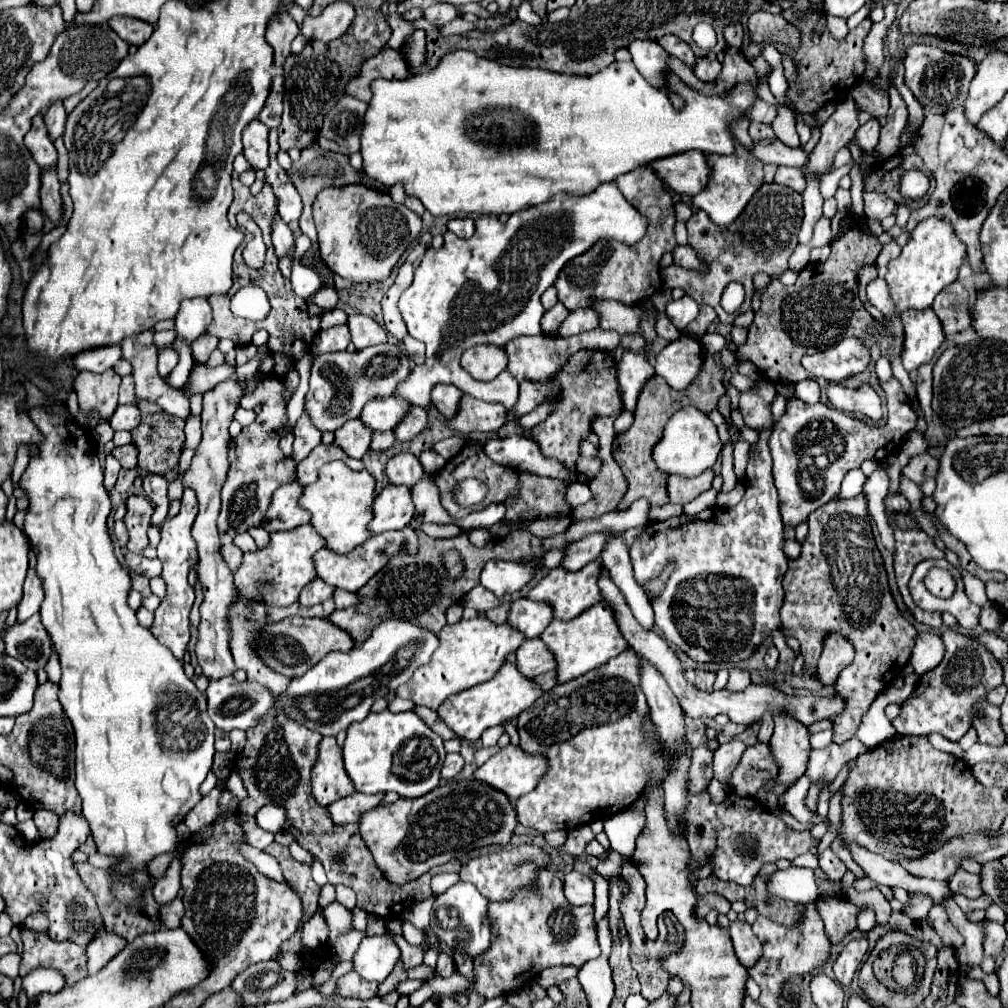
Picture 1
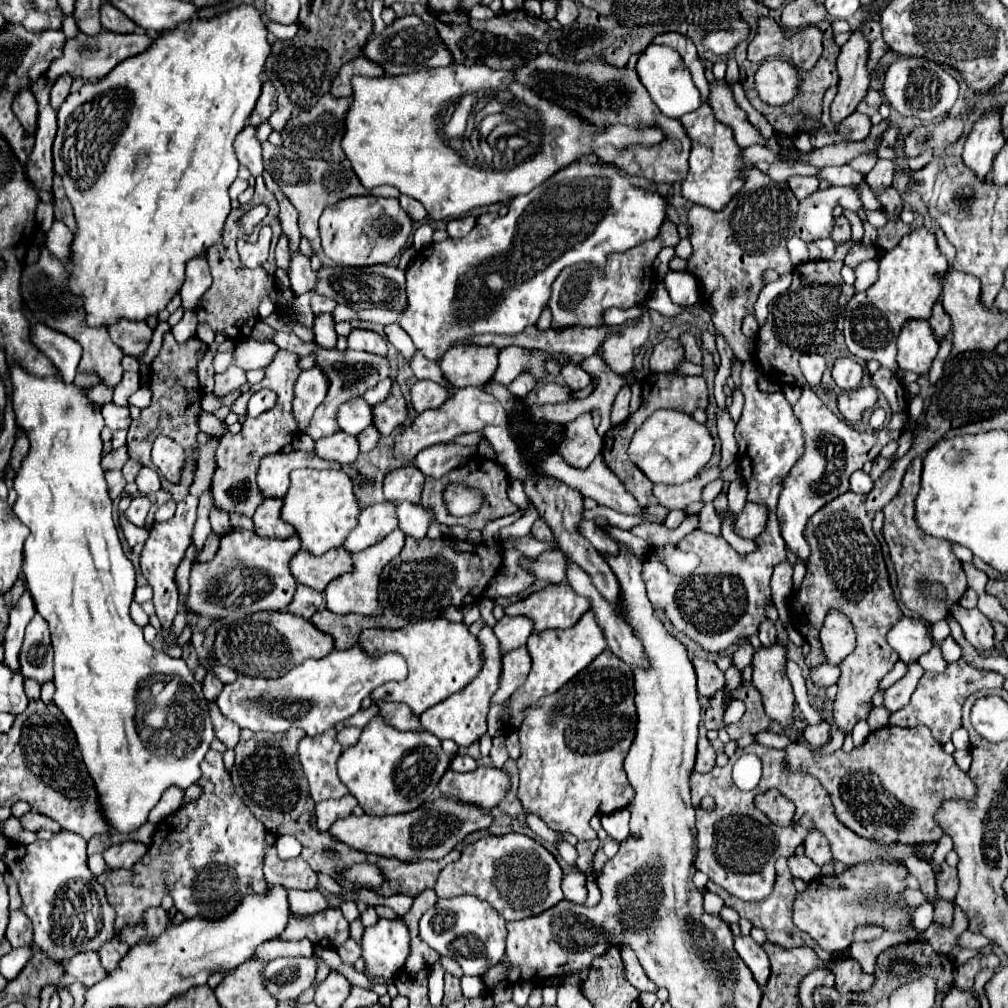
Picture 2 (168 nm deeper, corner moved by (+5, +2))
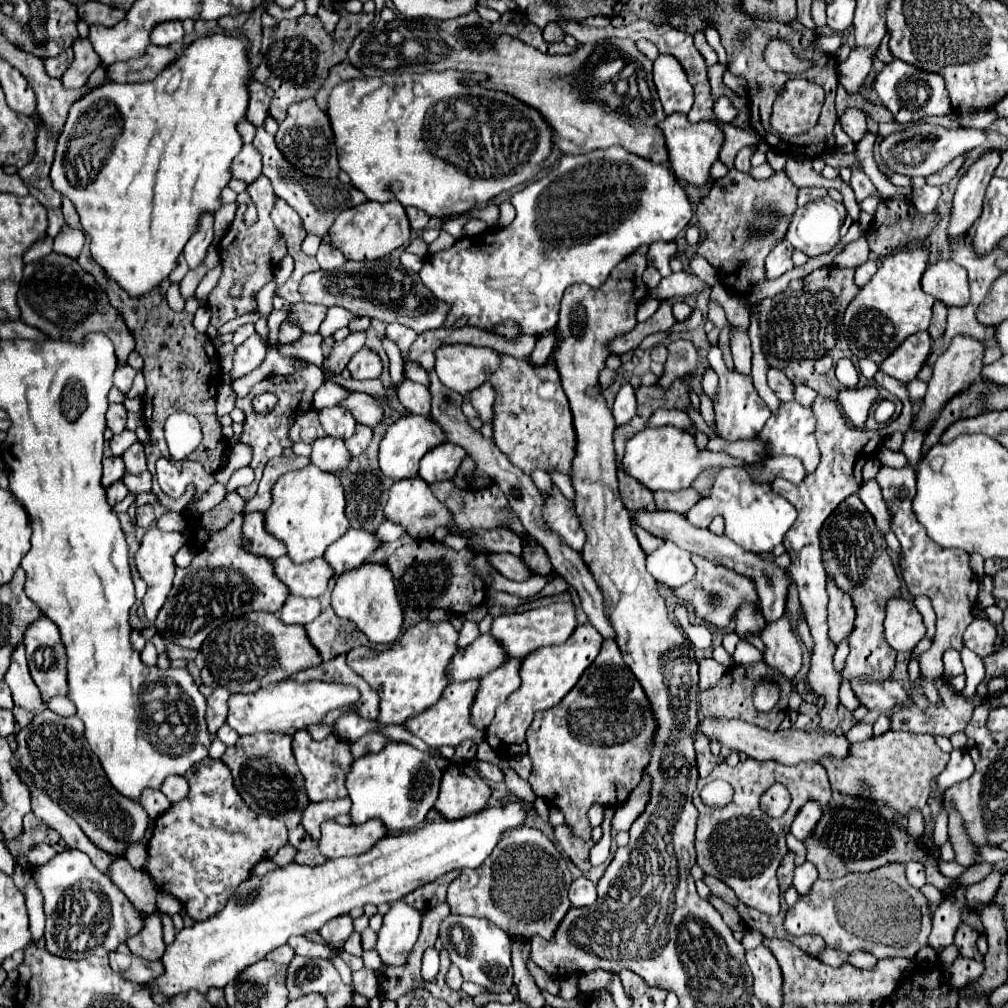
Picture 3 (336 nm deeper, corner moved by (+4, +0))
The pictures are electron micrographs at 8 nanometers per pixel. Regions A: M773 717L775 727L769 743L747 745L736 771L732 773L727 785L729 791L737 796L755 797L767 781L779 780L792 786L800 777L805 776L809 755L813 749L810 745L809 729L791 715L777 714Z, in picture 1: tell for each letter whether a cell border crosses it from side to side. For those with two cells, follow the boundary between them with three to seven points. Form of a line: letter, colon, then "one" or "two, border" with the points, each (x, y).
A: two, border (769, 742), (772, 758), (778, 768), (776, 779)

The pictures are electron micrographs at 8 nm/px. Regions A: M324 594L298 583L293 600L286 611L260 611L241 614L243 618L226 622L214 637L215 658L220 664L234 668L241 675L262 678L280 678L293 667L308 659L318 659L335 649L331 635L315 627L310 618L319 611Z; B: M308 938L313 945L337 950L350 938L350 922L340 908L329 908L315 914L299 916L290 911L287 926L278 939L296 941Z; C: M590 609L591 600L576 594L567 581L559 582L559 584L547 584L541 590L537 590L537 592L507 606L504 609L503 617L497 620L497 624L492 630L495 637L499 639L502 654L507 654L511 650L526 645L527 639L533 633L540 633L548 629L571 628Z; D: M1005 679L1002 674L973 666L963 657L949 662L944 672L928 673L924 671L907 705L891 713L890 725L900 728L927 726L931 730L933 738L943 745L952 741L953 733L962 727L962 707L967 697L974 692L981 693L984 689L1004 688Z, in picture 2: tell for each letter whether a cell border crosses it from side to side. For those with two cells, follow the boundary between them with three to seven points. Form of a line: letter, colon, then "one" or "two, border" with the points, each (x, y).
A: two, border (286, 611), (288, 610), (309, 619)
B: one
C: two, border (504, 615), (526, 615), (533, 623), (534, 632)
D: one

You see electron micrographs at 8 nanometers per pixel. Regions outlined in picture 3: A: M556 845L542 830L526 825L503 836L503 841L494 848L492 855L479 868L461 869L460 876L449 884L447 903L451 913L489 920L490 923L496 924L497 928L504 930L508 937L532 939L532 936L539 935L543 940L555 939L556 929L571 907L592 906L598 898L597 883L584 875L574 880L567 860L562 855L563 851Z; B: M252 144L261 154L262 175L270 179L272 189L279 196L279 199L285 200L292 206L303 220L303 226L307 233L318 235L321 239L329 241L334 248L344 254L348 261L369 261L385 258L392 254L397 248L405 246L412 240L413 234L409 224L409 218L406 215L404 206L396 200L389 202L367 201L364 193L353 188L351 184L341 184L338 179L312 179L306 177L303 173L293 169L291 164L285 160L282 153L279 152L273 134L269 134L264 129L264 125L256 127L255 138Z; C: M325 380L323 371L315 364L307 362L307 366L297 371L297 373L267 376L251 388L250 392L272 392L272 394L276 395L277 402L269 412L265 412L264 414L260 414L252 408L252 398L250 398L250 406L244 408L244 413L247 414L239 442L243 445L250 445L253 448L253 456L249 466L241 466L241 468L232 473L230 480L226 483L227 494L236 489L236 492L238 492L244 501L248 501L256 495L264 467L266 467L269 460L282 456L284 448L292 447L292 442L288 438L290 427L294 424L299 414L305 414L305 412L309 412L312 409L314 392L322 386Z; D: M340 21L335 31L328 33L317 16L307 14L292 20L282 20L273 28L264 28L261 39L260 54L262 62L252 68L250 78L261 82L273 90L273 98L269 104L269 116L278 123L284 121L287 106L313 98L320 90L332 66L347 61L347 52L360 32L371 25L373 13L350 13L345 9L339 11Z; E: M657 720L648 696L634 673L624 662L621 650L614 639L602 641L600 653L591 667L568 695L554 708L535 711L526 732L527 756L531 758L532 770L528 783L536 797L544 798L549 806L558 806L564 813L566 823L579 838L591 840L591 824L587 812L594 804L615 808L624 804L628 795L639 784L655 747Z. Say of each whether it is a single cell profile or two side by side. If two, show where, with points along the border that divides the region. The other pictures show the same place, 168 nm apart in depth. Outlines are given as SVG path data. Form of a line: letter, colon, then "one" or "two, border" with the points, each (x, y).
A: two, border (573, 879), (567, 894), (571, 906)
B: two, border (367, 201), (344, 209), (329, 227), (326, 233), (327, 238)
C: two, border (249, 466), (254, 475), (253, 480), (248, 485), (243, 485), (236, 490)
D: one
E: one

